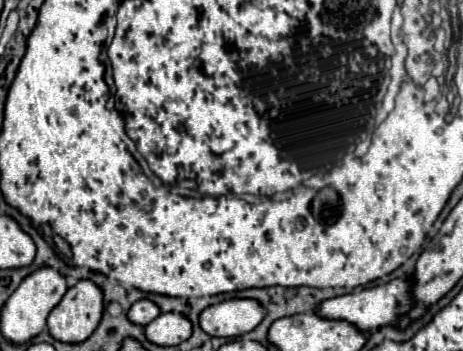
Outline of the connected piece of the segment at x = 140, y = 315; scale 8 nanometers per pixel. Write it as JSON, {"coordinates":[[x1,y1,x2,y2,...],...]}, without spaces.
{"coordinates":[[142,298,142,300,138,300,138,302,132,304,132,308,130,308,130,312,128,312,128,318,130,318,132,322,140,324,140,326,146,326,146,324,150,324,158,314,160,314,160,308,158,308,152,300]]}

